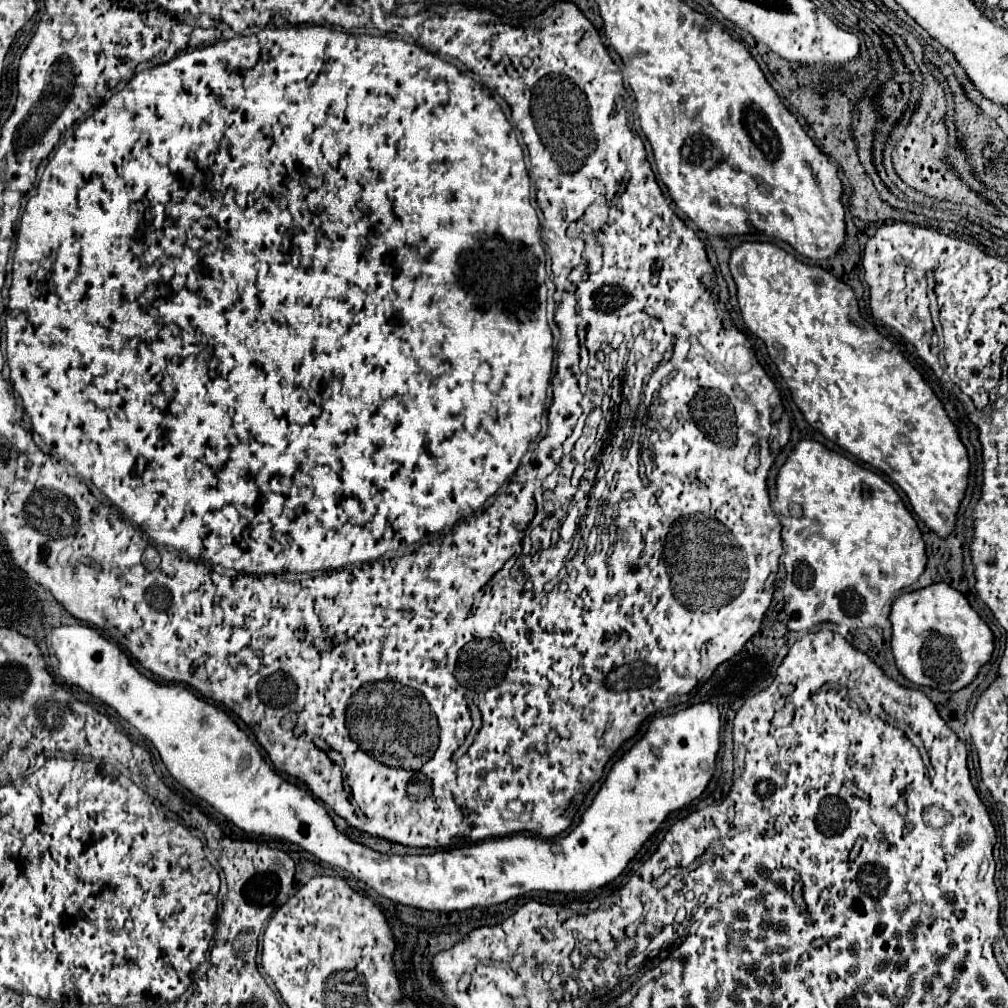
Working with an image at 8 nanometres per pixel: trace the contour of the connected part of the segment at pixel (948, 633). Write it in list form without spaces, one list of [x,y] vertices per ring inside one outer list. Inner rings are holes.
[[[935,582],[921,590],[895,598],[889,614],[893,626],[893,656],[901,674],[917,684],[943,692],[957,692],[967,686],[979,668],[991,658],[993,634],[967,598],[947,582]]]

